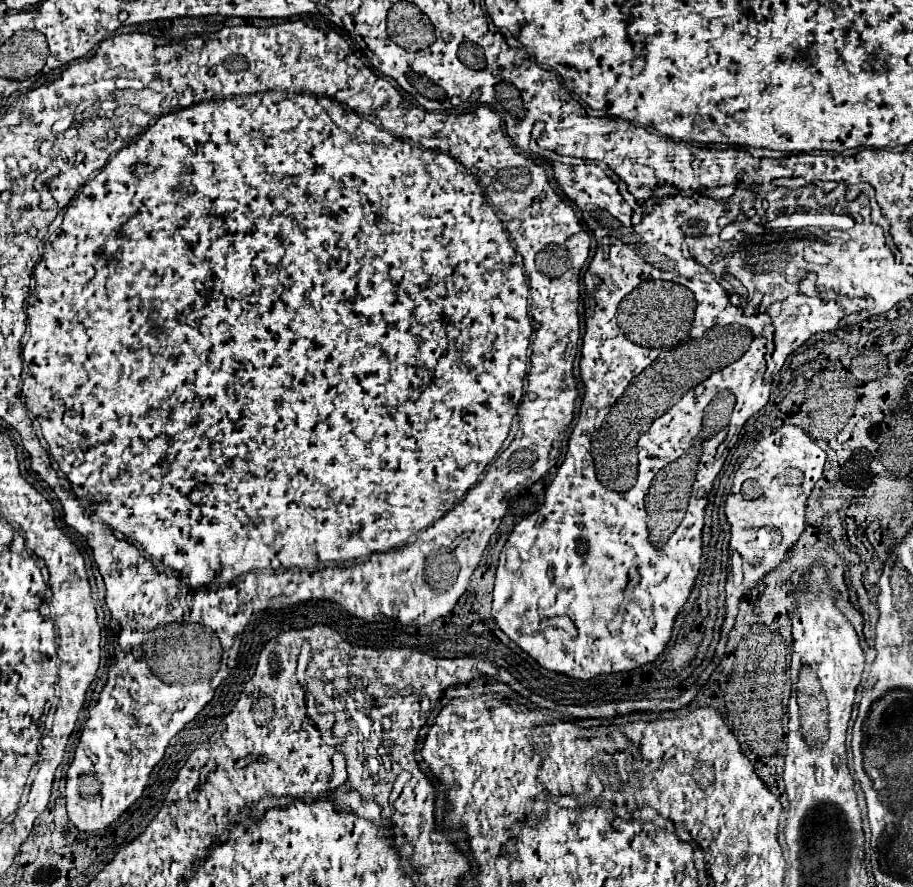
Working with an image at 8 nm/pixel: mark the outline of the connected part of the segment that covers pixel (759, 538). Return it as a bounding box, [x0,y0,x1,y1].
[713,426,827,666]

